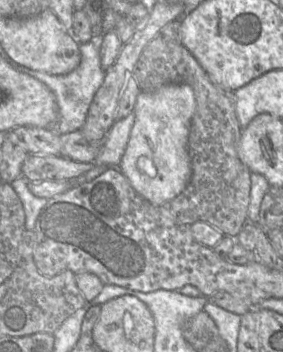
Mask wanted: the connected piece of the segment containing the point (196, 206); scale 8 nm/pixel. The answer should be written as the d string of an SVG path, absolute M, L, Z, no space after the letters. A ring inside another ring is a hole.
M180 20L169 22L145 46L132 76L141 91L185 83L193 88L195 94L196 110L188 136L192 176L187 187L178 196L160 206L162 214L171 217L178 224L192 225L203 221L216 227L224 235L237 236L248 216L251 171L238 156L242 128L236 114L234 91L217 86L182 44Z

